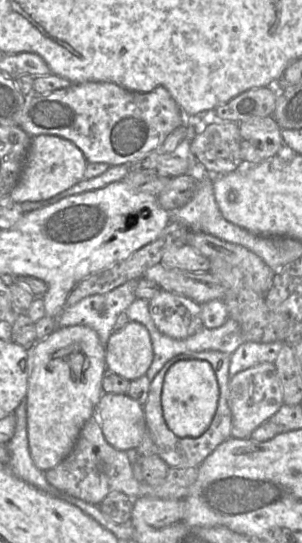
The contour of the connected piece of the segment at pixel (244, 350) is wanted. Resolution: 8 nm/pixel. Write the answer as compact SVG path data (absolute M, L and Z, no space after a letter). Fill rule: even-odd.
M244 342L230 355L229 381L237 373L260 363L274 363L285 343Z

